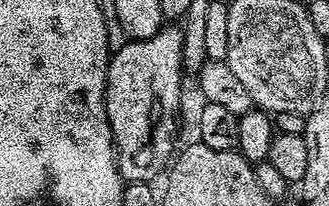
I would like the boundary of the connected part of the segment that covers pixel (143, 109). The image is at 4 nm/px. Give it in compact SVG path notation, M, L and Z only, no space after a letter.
M166 25L147 39L131 39L113 52L106 67L104 113L112 129L118 174L126 183L148 183L156 174L165 172L176 155L176 147L166 143L178 135L178 106L182 103L182 50L184 37L181 26Z

